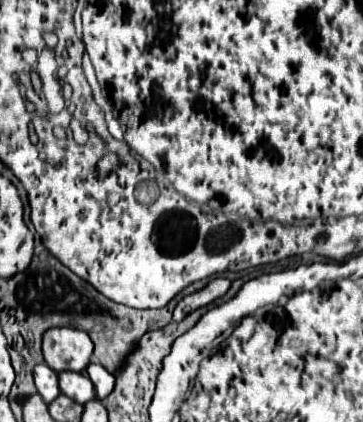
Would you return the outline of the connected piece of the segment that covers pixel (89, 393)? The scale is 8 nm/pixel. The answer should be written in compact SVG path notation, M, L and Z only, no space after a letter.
M62 372L58 376L58 384L60 384L60 392L66 394L68 398L74 398L74 402L86 404L90 400L96 400L94 386L90 378L82 372Z

